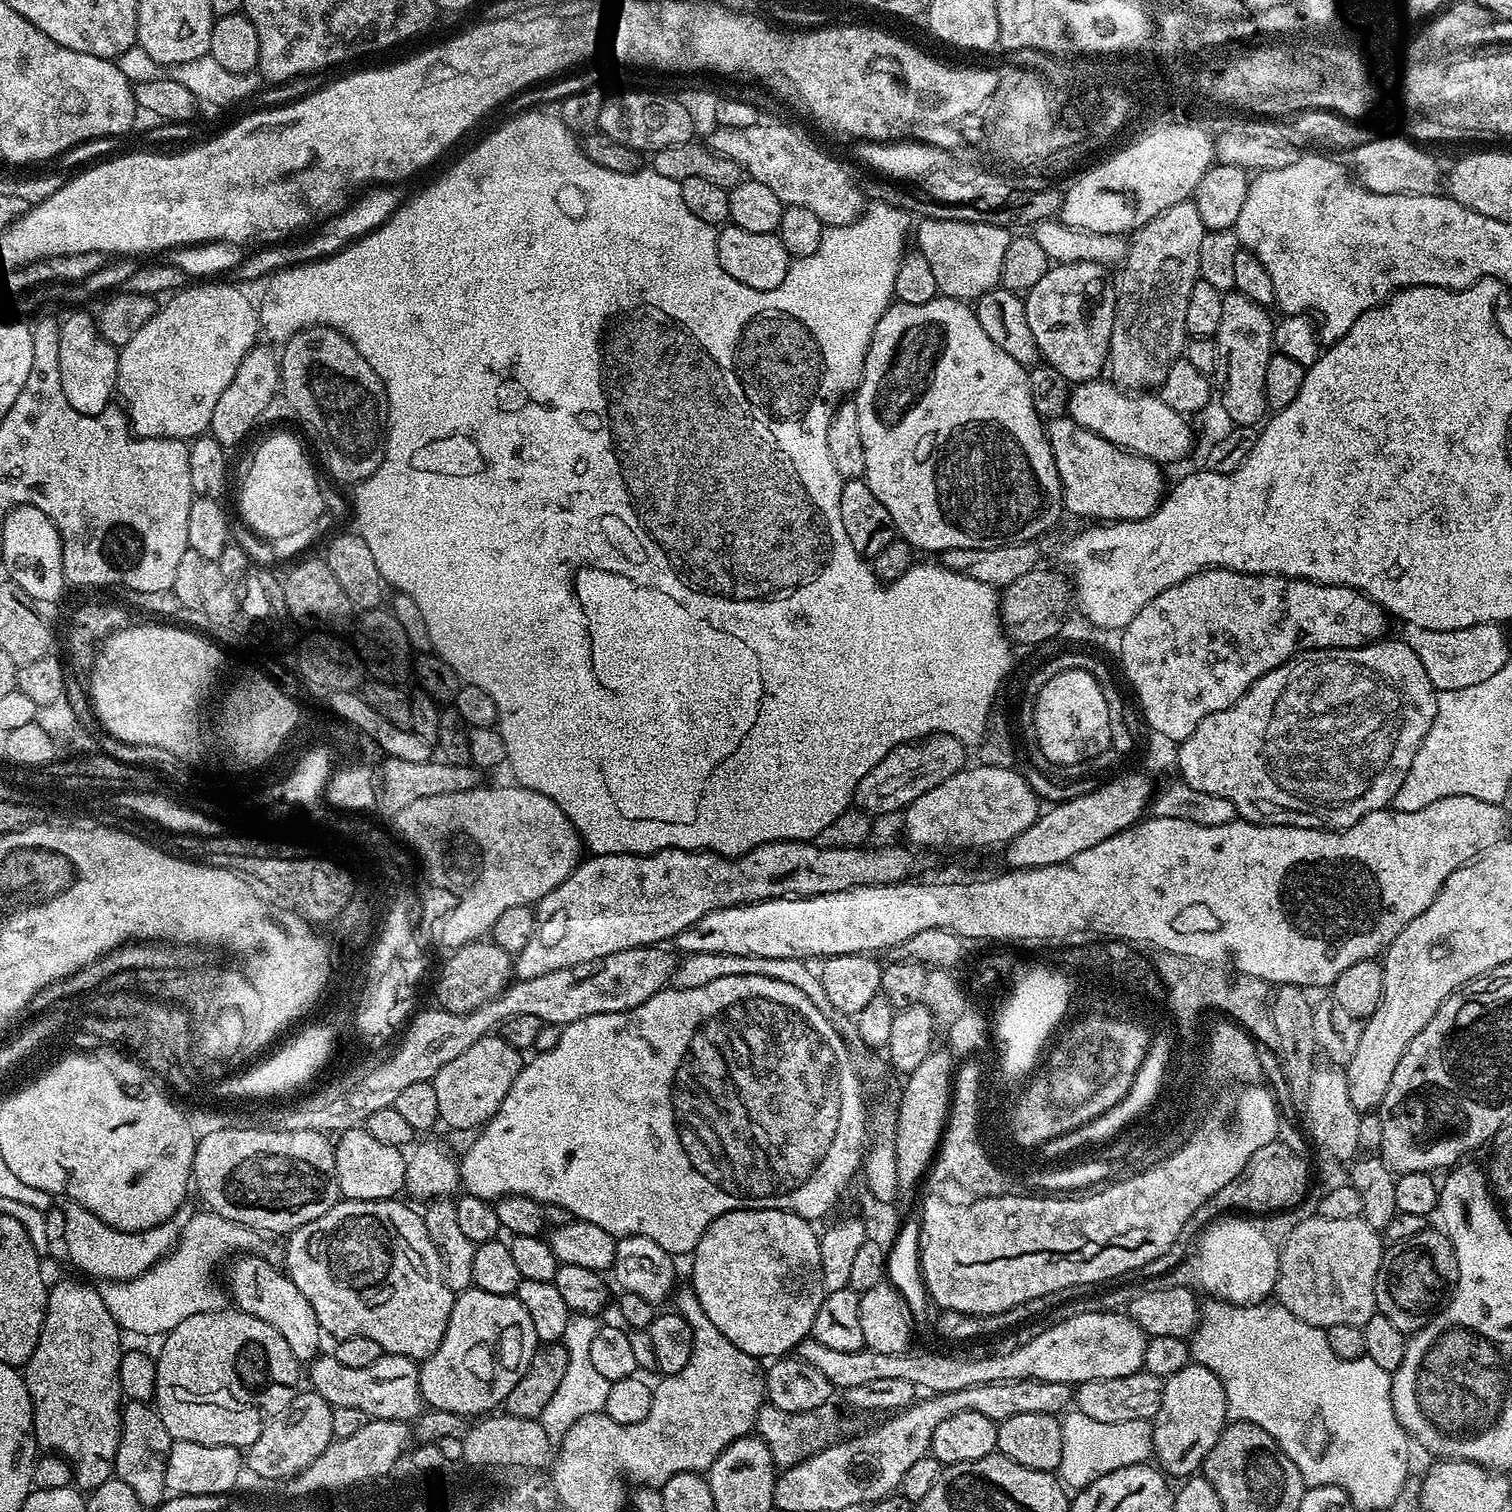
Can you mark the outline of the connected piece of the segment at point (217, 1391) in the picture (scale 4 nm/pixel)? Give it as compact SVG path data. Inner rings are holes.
M217 1310L194 1314L194 1318L186 1318L186 1322L178 1322L178 1326L174 1326L174 1330L170 1330L163 1337L164 1345L160 1348L160 1356L155 1357L156 1395L154 1407L157 1414L162 1418L166 1430L172 1435L173 1441L198 1442L202 1446L230 1446L231 1448L246 1450L256 1441L258 1434L262 1434L265 1424L274 1417L282 1415L290 1406L293 1398L298 1395L298 1389L301 1387L299 1384L300 1376L302 1380L302 1368L294 1358L290 1346L286 1346L286 1338L282 1338L282 1334L278 1334L278 1330L274 1330L274 1326L270 1326L270 1322L262 1322L262 1318L239 1310L224 1311Z

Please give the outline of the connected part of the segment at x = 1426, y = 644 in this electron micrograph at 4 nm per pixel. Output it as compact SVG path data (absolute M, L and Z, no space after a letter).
M1407 624L1402 639L1418 656L1427 677L1437 691L1448 691L1476 686L1498 672L1510 659L1508 642L1497 624L1479 624L1456 631L1426 630Z

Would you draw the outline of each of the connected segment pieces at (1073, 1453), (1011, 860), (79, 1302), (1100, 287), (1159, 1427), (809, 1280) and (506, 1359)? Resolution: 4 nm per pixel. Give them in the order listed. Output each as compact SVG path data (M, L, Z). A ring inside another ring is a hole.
M1077 1410L1069 1411L1060 1420L1062 1458L1058 1476L1069 1489L1087 1488L1089 1484L1114 1470L1143 1464L1148 1460L1144 1455L1144 1444L1124 1444L1124 1428L1112 1428L1113 1425L1114 1423L1096 1422Z
M1132 772L1129 776L1111 780L1101 783L1100 787L1084 796L1053 803L1049 812L1048 809L1041 811L1025 832L1008 841L1003 849L1004 860L1008 863L1005 865L1009 869L1054 866L1058 862L1074 858L1074 854L1082 854L1082 850L1090 850L1090 846L1098 846L1098 842L1106 842L1106 838L1118 836L1131 828L1145 815L1144 807L1147 809L1153 799L1152 784L1140 772Z
M60 1280L48 1288L48 1305L44 1311L38 1346L22 1368L24 1385L32 1403L32 1432L36 1436L36 1443L45 1453L62 1456L68 1461L75 1487L80 1490L102 1486L102 1482L113 1479L116 1471L122 1415L122 1393L118 1378L122 1355L120 1336L122 1329L107 1310L99 1287L91 1288L76 1280Z
M1079 260L1069 264L1053 263L1041 280L1023 297L1026 322L1030 322L1030 334L1038 342L1043 363L1054 369L1061 378L1073 385L1095 380L1109 363L1108 351L1116 317L1117 285L1108 277L1109 269L1098 262Z
M1195 1362L1163 1383L1161 1406L1151 1421L1154 1460L1169 1477L1187 1478L1201 1471L1214 1442L1229 1423L1226 1390L1222 1390L1222 1382L1210 1369Z
M743 1208L722 1214L710 1225L706 1234L702 1234L695 1252L691 1253L690 1256L690 1261L692 1260L692 1284L690 1284L690 1288L691 1291L695 1292L702 1310L706 1310L706 1318L710 1318L710 1322L714 1322L714 1326L718 1326L718 1330L722 1330L722 1334L726 1334L726 1338L730 1338L730 1342L734 1342L734 1346L738 1346L738 1350L757 1358L763 1358L763 1356L780 1358L791 1353L797 1344L809 1339L814 1326L814 1318L826 1295L824 1275L820 1269L820 1236L812 1228L815 1227L809 1221L793 1212L783 1212L777 1208Z
M475 1286L464 1289L453 1299L446 1334L443 1335L438 1350L419 1367L421 1399L431 1409L446 1410L447 1413L456 1413L465 1418L471 1418L476 1414L487 1415L503 1405L510 1390L528 1372L539 1347L540 1341L534 1329L534 1322L514 1294L510 1296L491 1294Z

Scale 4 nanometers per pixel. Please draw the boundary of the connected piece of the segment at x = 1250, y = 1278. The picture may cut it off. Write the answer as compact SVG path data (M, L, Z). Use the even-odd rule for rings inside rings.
M1212 1222L1201 1231L1197 1242L1200 1278L1205 1288L1211 1291L1209 1293L1217 1299L1245 1305L1259 1303L1275 1291L1279 1272L1274 1266L1276 1257L1266 1252L1268 1244L1254 1226L1246 1222Z

